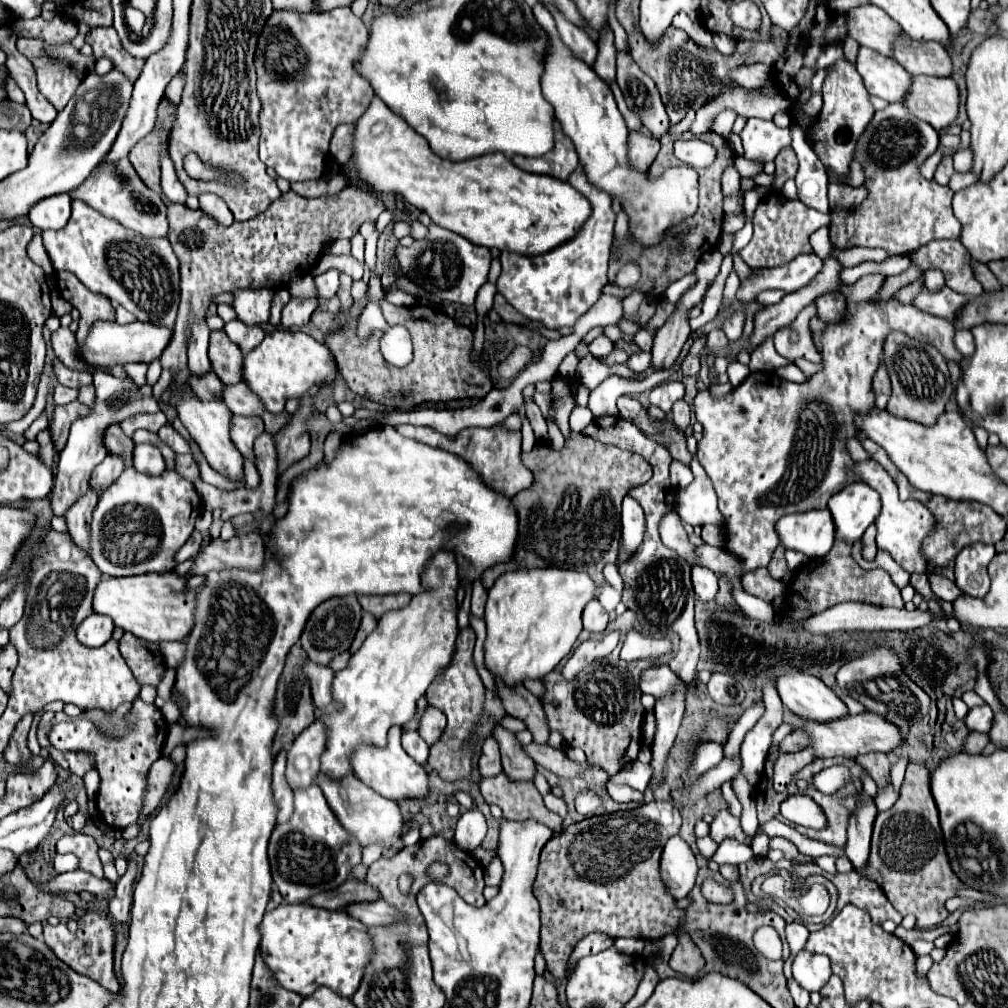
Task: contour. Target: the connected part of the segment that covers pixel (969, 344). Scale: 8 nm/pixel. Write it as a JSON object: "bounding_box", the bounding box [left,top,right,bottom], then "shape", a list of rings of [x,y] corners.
{"bounding_box":[955,331,975,355],"shape":[[[957,331],[955,333],[955,347],[963,353],[963,355],[971,355],[975,351],[975,343],[973,343],[973,335],[969,331]]]}

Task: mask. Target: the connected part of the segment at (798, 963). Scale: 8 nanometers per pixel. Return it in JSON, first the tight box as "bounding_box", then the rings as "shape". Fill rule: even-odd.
{"bounding_box":[793,951,831,991],"shape":[[[799,951],[793,961],[793,977],[807,991],[819,991],[831,977],[831,963],[825,955]]]}

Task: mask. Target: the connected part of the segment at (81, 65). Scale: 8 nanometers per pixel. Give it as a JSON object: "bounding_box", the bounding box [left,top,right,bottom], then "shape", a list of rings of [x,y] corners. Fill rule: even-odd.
{"bounding_box":[17,37,95,111],"shape":[[[19,37],[17,39],[17,49],[19,49],[19,53],[23,53],[35,65],[35,71],[37,71],[37,87],[55,105],[57,111],[61,111],[67,105],[67,101],[77,91],[81,79],[85,79],[85,73],[89,69],[89,63],[95,61],[93,57],[81,55],[71,43],[65,43],[65,45],[47,45],[41,39],[25,39],[25,37]]]}

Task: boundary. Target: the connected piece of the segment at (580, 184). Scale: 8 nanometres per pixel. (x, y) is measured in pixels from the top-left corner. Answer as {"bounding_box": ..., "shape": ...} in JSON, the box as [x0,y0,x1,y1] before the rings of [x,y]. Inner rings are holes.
{"bounding_box":[497,167,615,329],"shape":[[[577,167],[569,183],[581,191],[593,207],[593,215],[583,225],[583,229],[575,235],[575,239],[567,241],[565,245],[535,257],[525,257],[519,253],[501,253],[501,275],[497,279],[497,291],[513,305],[521,315],[529,321],[537,321],[547,329],[561,329],[573,327],[581,317],[583,305],[593,305],[607,285],[607,263],[609,263],[609,249],[613,241],[613,225],[615,213],[611,209],[611,197],[597,187],[593,187],[583,169]]]}

